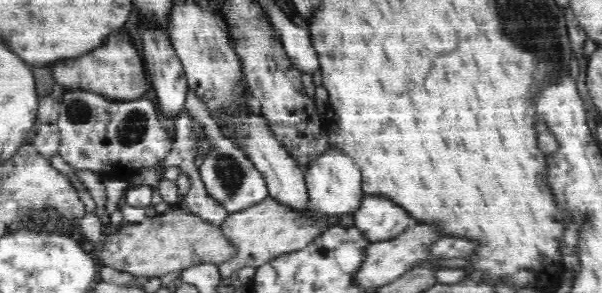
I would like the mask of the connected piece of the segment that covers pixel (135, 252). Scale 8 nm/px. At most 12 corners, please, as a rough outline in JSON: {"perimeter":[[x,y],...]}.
{"perimeter":[[181,209],[124,223],[100,265],[159,277],[235,253]]}

